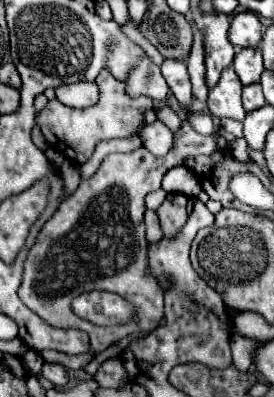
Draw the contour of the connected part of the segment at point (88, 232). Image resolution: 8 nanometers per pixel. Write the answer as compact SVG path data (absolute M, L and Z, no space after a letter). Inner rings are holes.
M182 123L180 133L174 135L174 149L160 159L154 159L144 147L132 153L112 153L108 155L98 171L90 177L84 179L80 183L80 187L66 199L62 201L62 205L58 207L58 211L54 213L54 217L44 225L42 233L38 235L34 247L30 249L26 263L24 263L24 279L22 285L18 289L20 299L36 313L40 315L46 323L54 323L56 327L74 327L74 329L82 329L88 333L90 343L92 343L92 351L100 353L104 349L108 349L112 343L128 337L130 333L136 331L146 331L152 333L164 319L164 307L160 301L160 285L156 279L146 275L146 249L148 249L148 241L146 241L146 225L144 225L144 197L150 191L160 189L160 181L164 177L164 173L176 165L182 165L182 161L186 157L196 157L196 155L212 155L222 151L218 145L220 135L198 135L196 131L192 131L192 127L188 127L188 123ZM94 289L104 289L110 293L116 293L120 297L124 297L126 301L134 303L138 309L138 317L134 323L130 325L120 325L120 327L96 327L92 323L74 323L76 317L70 311L70 301L74 297L78 297L84 291L94 291ZM154 305L154 315L146 315L146 309L152 309Z

